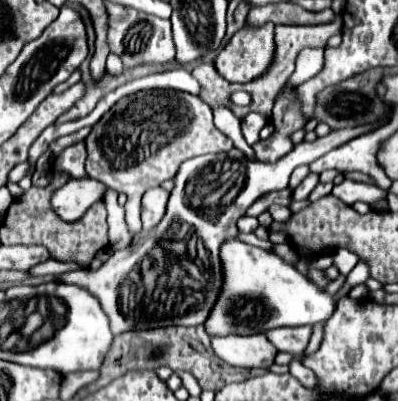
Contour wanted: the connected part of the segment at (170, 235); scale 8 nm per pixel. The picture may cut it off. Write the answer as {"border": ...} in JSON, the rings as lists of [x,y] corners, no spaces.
{"border":[[[381,119],[377,123],[367,123],[361,127],[345,127],[331,131],[327,137],[319,137],[313,143],[299,143],[295,149],[279,159],[277,163],[261,163],[247,159],[241,151],[231,149],[227,153],[215,153],[215,155],[199,155],[193,159],[187,159],[181,163],[177,175],[173,177],[173,189],[167,201],[165,217],[157,227],[151,231],[141,231],[129,249],[115,251],[97,271],[71,271],[61,275],[61,281],[73,283],[77,287],[87,289],[101,305],[105,315],[109,317],[109,325],[113,335],[133,331],[133,329],[151,329],[151,327],[167,327],[167,325],[203,325],[205,315],[209,315],[209,307],[213,307],[213,301],[217,297],[217,291],[221,289],[221,267],[219,267],[219,247],[225,239],[237,239],[237,219],[245,215],[245,209],[257,201],[261,195],[267,195],[271,191],[287,189],[289,175],[299,165],[309,165],[317,157],[325,155],[327,151],[341,147],[343,143],[369,133],[377,129]]]}

